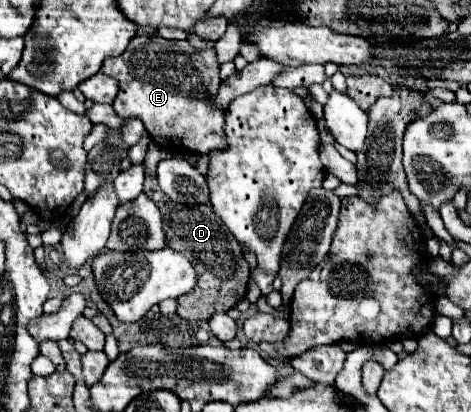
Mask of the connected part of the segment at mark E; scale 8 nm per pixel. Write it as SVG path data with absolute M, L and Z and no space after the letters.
M137 35L129 41L129 47L119 57L103 61L101 71L119 81L119 93L113 101L113 109L119 117L139 117L153 143L167 147L171 153L197 153L223 151L227 147L225 135L225 109L217 109L215 97L221 85L219 61L215 49L195 49L187 41L167 41L159 35Z

